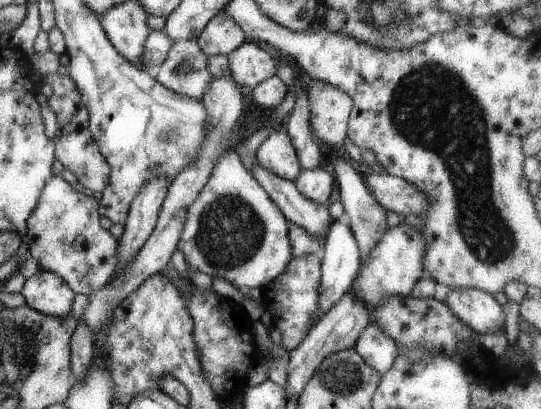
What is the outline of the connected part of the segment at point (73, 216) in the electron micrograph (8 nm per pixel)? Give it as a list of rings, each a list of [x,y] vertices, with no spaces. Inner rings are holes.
[[[51,176],[41,190],[26,221],[28,252],[40,270],[58,275],[74,294],[88,296],[98,290],[115,273],[119,241],[100,227],[98,201],[92,196],[78,193],[60,176]]]

